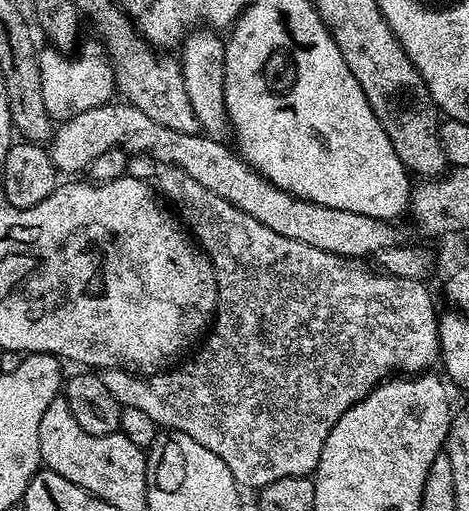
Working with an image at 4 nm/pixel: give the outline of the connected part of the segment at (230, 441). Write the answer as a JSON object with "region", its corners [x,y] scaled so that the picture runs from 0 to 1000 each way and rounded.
{"region":[[[348,323],[337,333],[337,380],[358,399],[365,395],[382,411],[380,427],[394,438],[397,450],[412,462],[418,477],[450,509],[450,524],[458,528],[458,548],[467,568],[467,595],[458,599],[454,630],[431,665],[433,681],[429,671],[422,685],[405,697],[409,703],[401,710],[384,708],[335,734],[290,734],[288,728],[264,726],[258,718],[222,718],[215,732],[224,753],[241,767],[241,777],[249,777],[249,785],[262,798],[303,800],[307,808],[318,808],[318,816],[326,816],[326,824],[341,838],[401,849],[422,869],[452,881],[486,910],[512,955],[550,957],[582,941],[599,941],[599,933],[661,932],[680,906],[693,855],[701,855],[710,832],[719,832],[719,824],[746,796],[761,793],[761,785],[778,779],[797,757],[806,757],[810,750],[836,740],[844,730],[859,738],[874,738],[925,720],[919,718],[925,710],[930,716],[936,703],[936,616],[932,607],[928,609],[925,589],[919,587],[913,556],[898,546],[838,542],[797,521],[780,523],[774,517],[780,513],[763,505],[712,499],[693,487],[672,487],[667,479],[650,479],[650,472],[629,472],[625,464],[601,462],[599,456],[586,456],[582,448],[557,440],[557,432],[531,425],[531,417],[480,393],[480,386],[467,386],[463,378],[429,362],[429,354],[416,354],[412,346],[403,346],[394,331]]]}

